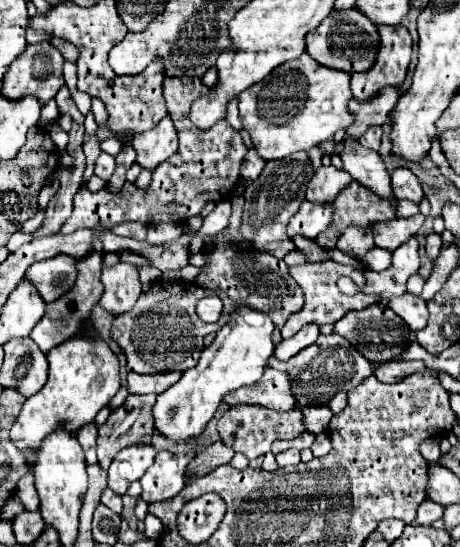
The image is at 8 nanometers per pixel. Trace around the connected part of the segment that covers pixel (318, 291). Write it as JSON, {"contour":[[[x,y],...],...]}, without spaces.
{"contour":[[[325,260],[325,262],[315,262],[315,264],[303,264],[303,266],[291,266],[289,274],[295,278],[295,282],[301,286],[303,296],[305,296],[305,306],[297,312],[291,314],[291,318],[285,322],[285,326],[281,328],[281,336],[283,338],[291,338],[295,332],[299,332],[305,324],[335,324],[337,320],[341,320],[347,312],[353,310],[363,310],[365,306],[371,306],[377,302],[377,298],[369,298],[369,294],[357,294],[357,296],[345,296],[339,292],[337,288],[337,278],[339,276],[349,276],[359,288],[365,286],[365,276],[361,268],[355,266],[345,266],[345,264],[337,264],[333,260]]]}

